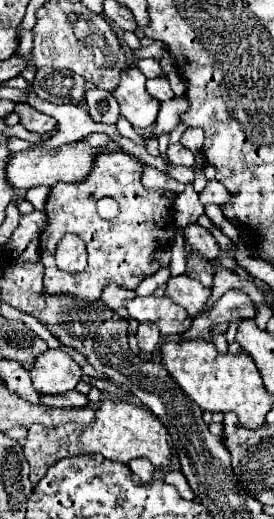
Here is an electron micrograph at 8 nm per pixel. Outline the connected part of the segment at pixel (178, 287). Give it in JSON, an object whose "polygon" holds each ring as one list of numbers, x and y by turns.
{"polygon":[[177,276,169,278,165,294,173,302,181,304,191,316,197,316,201,310,205,310,207,300,211,298,211,288,205,288,201,282,189,276]]}

